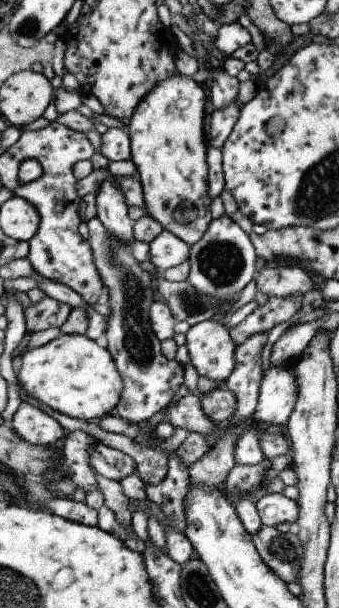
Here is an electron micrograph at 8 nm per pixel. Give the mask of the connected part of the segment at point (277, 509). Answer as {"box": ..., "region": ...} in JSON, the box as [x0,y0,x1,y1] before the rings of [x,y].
{"box":[254,493,298,527],"region":[[[258,493],[254,497],[260,521],[266,527],[275,527],[283,522],[295,526],[298,517],[297,503],[281,493]]]}

